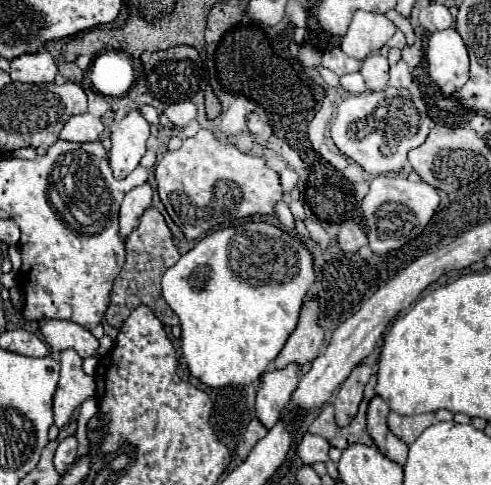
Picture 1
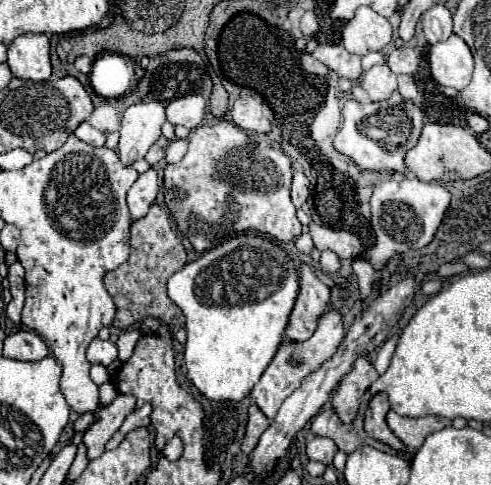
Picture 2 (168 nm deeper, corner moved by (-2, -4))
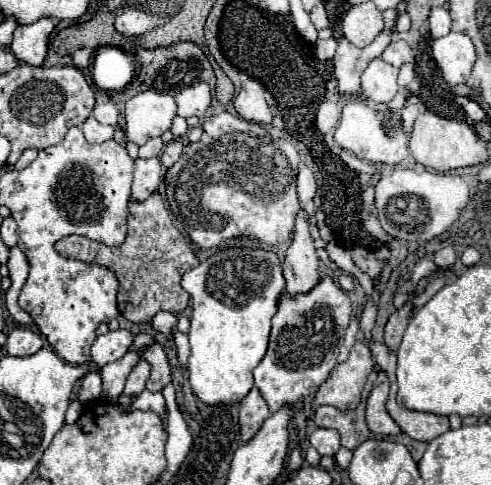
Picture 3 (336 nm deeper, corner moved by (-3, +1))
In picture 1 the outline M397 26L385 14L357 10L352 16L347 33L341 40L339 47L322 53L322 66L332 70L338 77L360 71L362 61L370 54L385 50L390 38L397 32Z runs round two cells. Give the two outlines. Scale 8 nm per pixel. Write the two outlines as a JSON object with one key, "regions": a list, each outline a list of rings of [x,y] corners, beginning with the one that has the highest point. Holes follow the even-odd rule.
{"regions":[[[[357,10],[339,47],[344,54],[363,61],[373,53],[385,50],[397,26],[385,14]]],[[[334,47],[331,51],[322,53],[322,66],[335,72],[338,77],[360,71],[361,64],[362,61],[347,56],[340,47]]]]}

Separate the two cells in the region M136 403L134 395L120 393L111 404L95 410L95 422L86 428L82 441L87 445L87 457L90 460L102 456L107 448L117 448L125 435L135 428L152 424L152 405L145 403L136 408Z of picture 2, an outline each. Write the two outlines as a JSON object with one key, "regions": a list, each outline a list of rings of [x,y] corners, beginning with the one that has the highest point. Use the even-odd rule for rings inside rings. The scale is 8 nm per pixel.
{"regions":[[[[120,393],[111,404],[95,410],[95,422],[86,428],[82,441],[87,445],[87,457],[90,460],[102,456],[107,449],[106,443],[117,432],[125,417],[136,410],[136,403],[134,395]]],[[[145,403],[145,405],[140,408],[133,410],[128,416],[125,417],[121,426],[117,429],[117,432],[111,436],[111,439],[106,443],[106,447],[110,450],[113,450],[119,446],[119,443],[124,440],[125,435],[127,435],[135,428],[140,428],[143,426],[149,426],[152,424],[150,417],[152,414],[152,405],[150,403]]]]}

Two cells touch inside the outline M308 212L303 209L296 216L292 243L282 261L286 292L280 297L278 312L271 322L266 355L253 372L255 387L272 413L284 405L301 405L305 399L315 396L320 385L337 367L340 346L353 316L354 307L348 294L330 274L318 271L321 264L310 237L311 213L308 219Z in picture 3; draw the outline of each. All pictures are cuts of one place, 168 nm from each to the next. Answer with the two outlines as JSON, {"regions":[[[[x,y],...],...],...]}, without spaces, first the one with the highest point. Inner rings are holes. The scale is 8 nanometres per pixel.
{"regions":[[[[303,209],[300,214],[296,216],[295,230],[291,238],[291,244],[285,252],[285,259],[282,261],[282,270],[284,279],[286,279],[286,292],[290,297],[296,297],[297,295],[307,294],[320,283],[320,278],[323,271],[318,271],[318,266],[321,268],[319,258],[314,247],[313,240],[310,237],[309,223],[311,221],[311,213],[309,213],[310,219],[308,219],[308,209]]],[[[322,274],[320,283],[310,293],[290,297],[284,292],[280,297],[278,312],[271,322],[266,355],[255,367],[254,384],[275,413],[288,404],[301,403],[315,396],[322,383],[337,367],[340,346],[354,307],[351,298],[340,288],[330,274]]]]}

